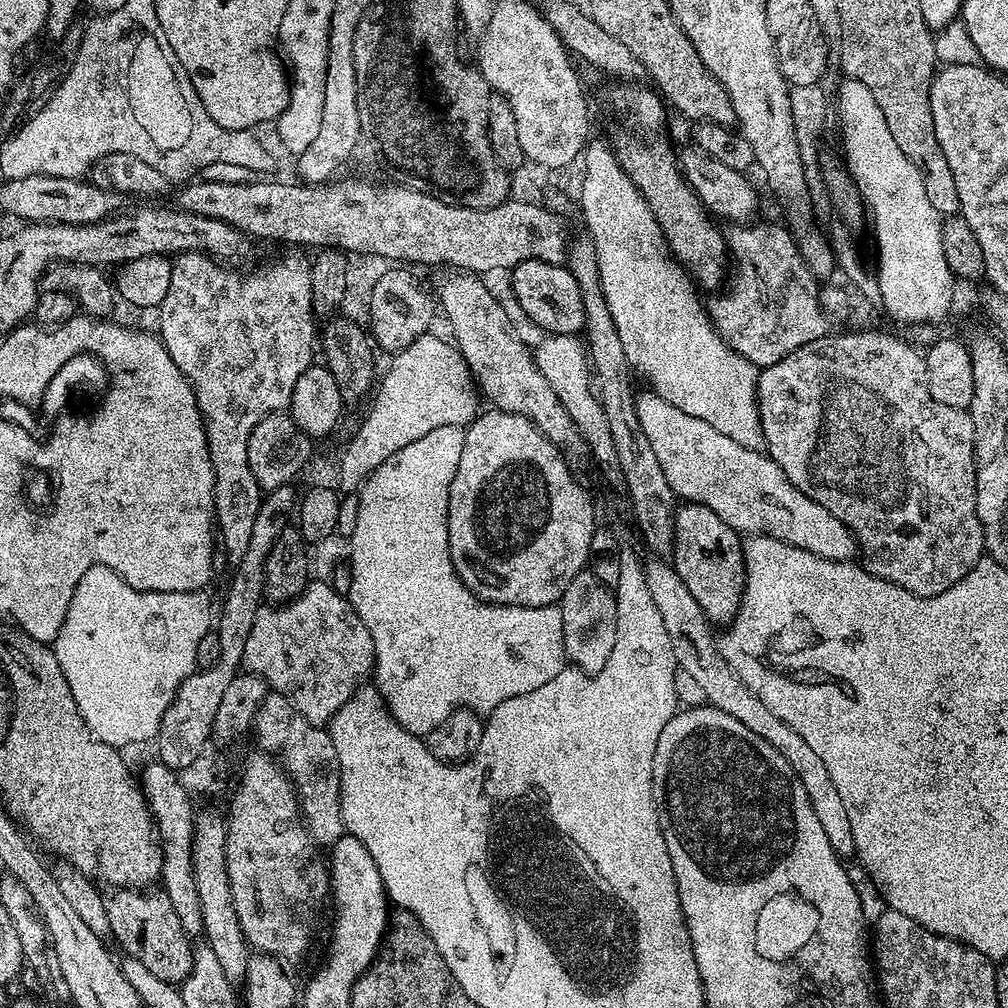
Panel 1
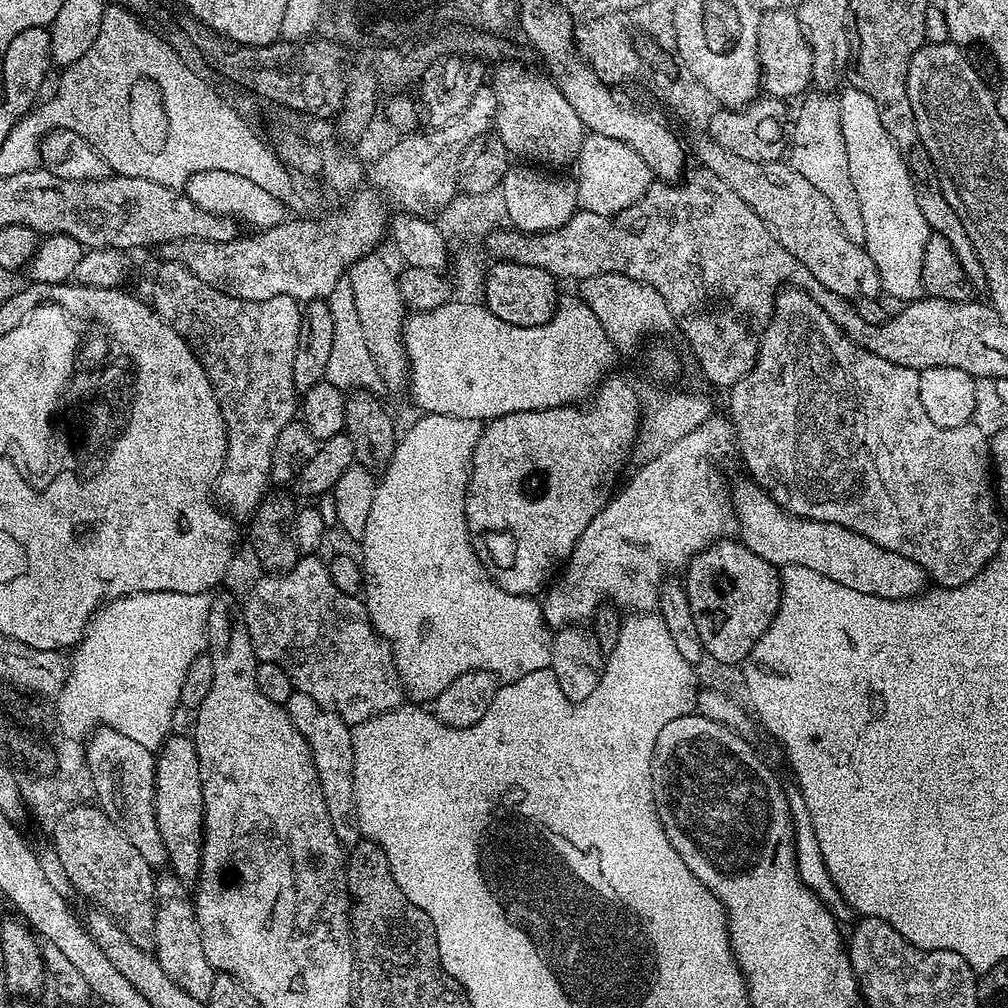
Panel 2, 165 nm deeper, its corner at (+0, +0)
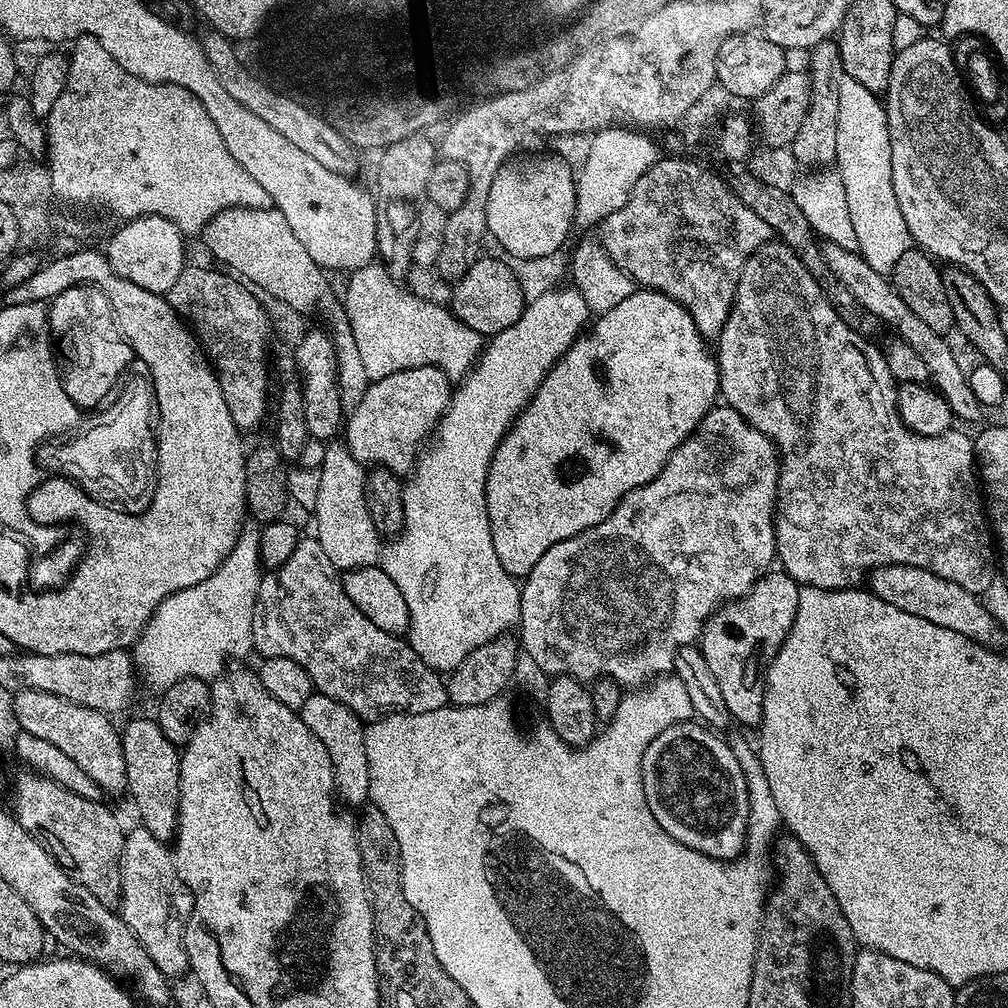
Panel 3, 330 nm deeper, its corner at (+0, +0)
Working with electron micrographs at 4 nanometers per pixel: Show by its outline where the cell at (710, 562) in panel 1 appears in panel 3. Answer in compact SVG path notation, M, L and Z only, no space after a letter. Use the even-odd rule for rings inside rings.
M769 570L744 596L720 605L700 631L699 650L705 656L706 665L710 666L722 690L726 710L736 724L759 725L764 701L765 669L790 634L801 590L801 585L782 570Z

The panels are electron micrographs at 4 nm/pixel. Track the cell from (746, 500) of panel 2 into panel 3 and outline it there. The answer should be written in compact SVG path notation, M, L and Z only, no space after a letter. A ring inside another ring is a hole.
M887 564L873 568L866 577L866 584L882 602L890 602L890 606L914 614L914 618L926 618L926 622L934 622L934 626L946 626L946 630L954 630L986 648L1003 649L1006 629L990 614L987 603L977 593L958 586L958 582L950 582L950 578L942 578L918 566Z

